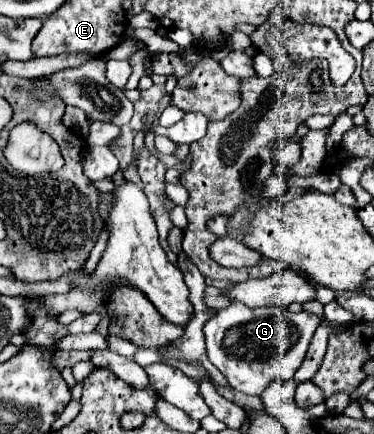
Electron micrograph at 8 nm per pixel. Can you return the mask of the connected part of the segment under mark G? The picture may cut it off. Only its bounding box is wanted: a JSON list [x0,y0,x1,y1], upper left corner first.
[204,303,322,395]

